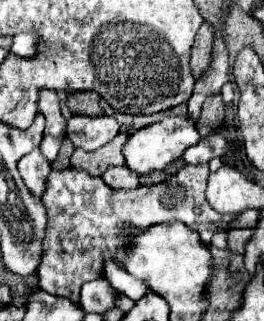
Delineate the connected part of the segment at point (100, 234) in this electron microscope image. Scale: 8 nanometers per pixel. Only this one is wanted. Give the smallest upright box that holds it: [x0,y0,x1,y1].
[39,165,229,305]

